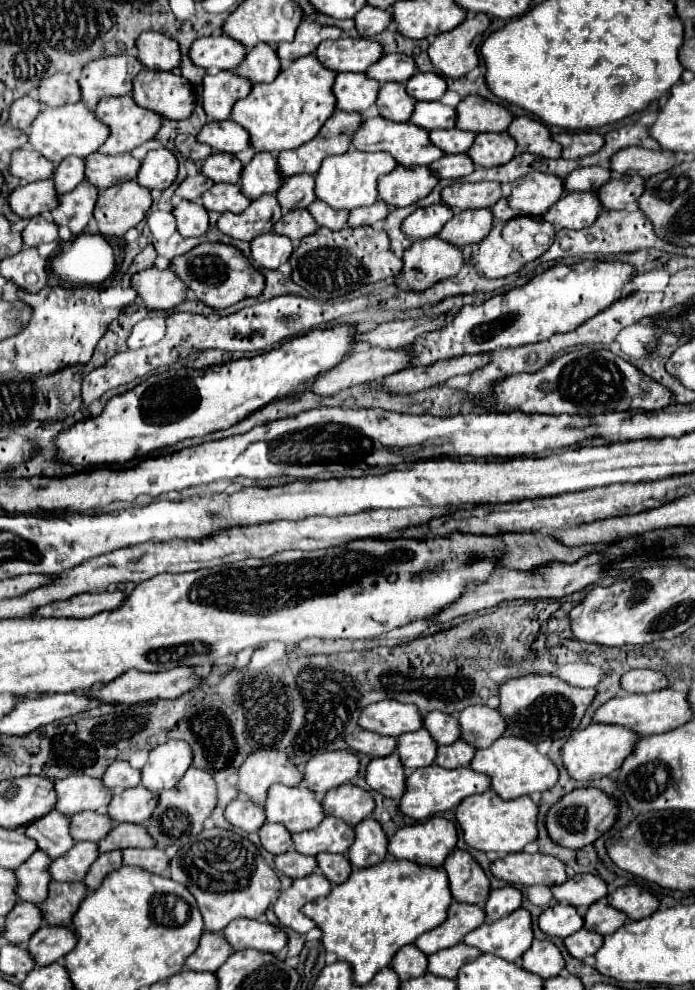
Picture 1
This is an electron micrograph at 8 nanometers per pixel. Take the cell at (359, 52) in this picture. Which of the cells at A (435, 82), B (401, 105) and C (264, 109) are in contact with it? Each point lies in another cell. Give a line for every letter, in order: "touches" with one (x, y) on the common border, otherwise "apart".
A: apart
B: apart
C: touches (323, 66)

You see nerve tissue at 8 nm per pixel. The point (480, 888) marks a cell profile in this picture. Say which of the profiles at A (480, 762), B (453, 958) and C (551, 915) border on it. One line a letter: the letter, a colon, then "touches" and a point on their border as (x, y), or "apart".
A: apart
B: apart
C: apart

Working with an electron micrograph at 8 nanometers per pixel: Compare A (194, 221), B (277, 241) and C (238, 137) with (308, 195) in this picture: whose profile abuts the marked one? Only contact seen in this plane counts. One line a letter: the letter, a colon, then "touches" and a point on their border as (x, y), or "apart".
A: apart
B: apart
C: apart

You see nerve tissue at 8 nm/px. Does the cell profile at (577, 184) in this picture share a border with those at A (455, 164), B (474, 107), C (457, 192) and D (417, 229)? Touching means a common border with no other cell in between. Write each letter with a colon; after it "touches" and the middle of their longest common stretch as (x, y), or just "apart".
A: apart
B: apart
C: apart
D: apart

